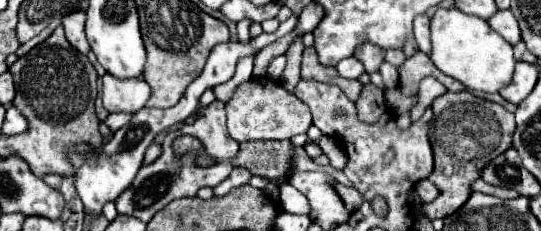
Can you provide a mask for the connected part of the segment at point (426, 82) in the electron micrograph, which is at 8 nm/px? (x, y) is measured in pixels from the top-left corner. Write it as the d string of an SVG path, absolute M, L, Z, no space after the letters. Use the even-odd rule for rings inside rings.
M424 78L420 82L420 90L418 90L418 98L420 102L410 110L410 120L416 122L416 118L420 118L424 114L424 110L432 104L432 100L436 96L440 96L442 92L446 92L446 88L436 80L436 78Z

